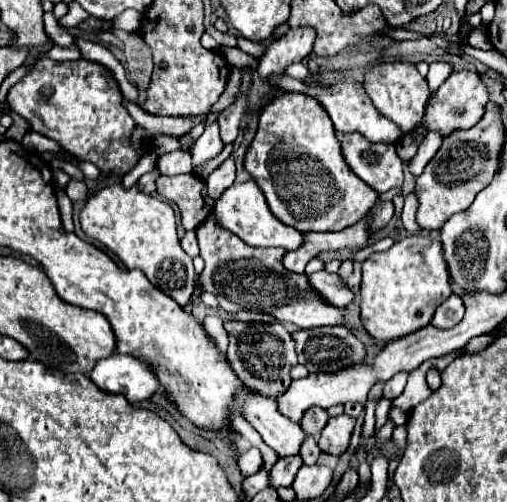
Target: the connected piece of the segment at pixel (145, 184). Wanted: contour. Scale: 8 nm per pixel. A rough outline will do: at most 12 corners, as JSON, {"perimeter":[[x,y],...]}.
{"perimeter":[[158,168],[138,180],[138,188],[146,194],[156,190]]}

